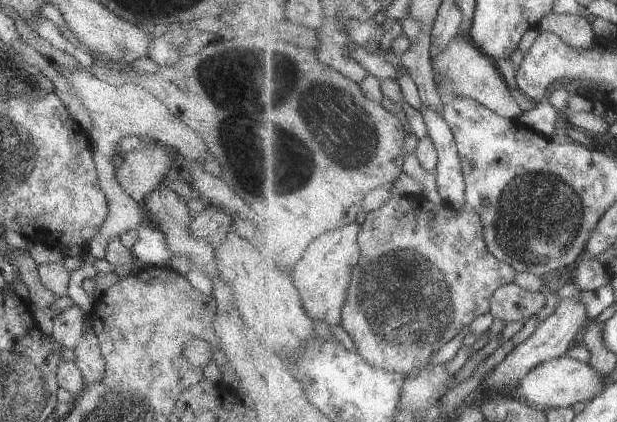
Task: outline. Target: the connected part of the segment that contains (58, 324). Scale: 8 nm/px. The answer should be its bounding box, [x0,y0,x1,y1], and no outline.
[51,304,82,350]

